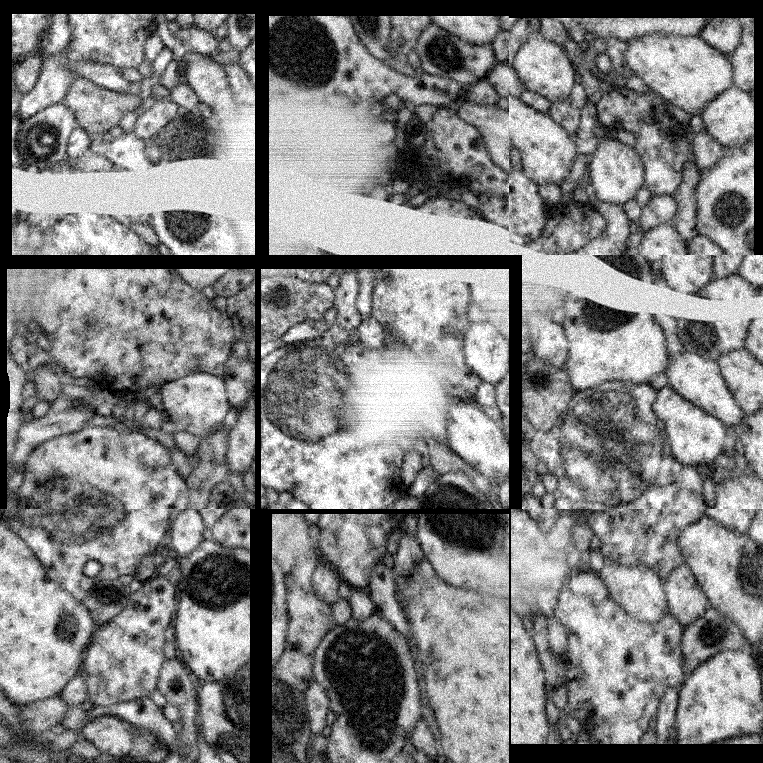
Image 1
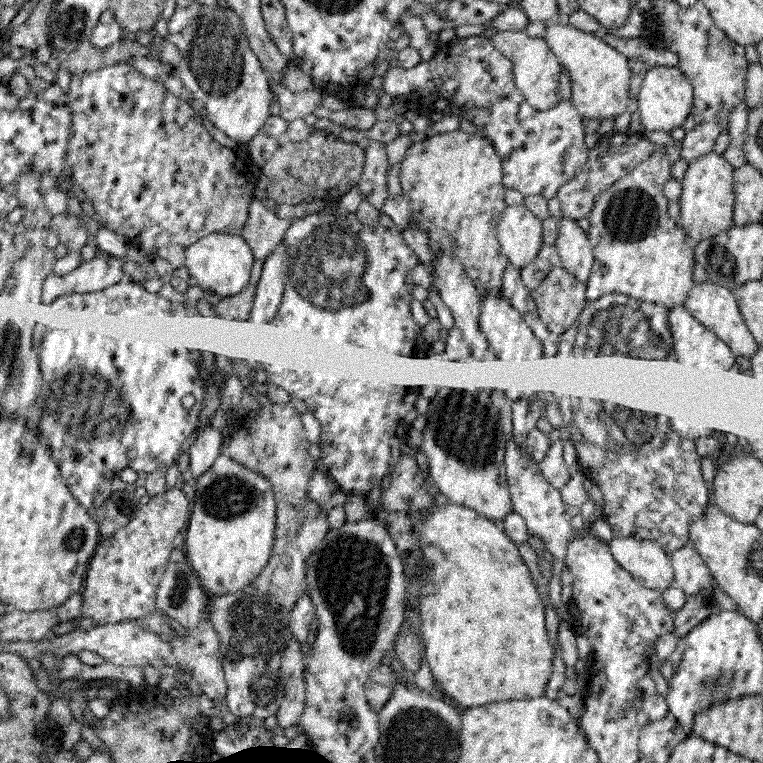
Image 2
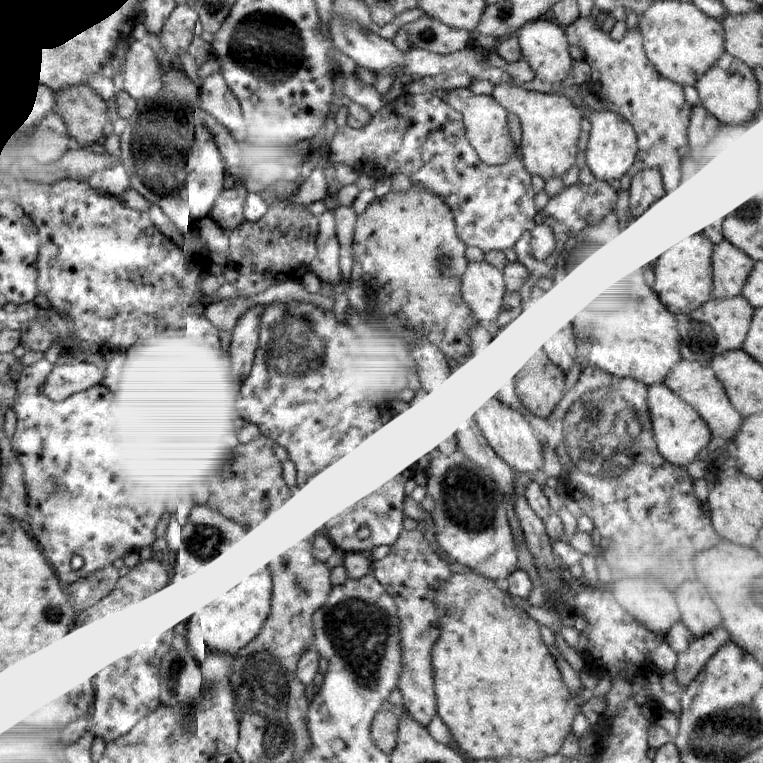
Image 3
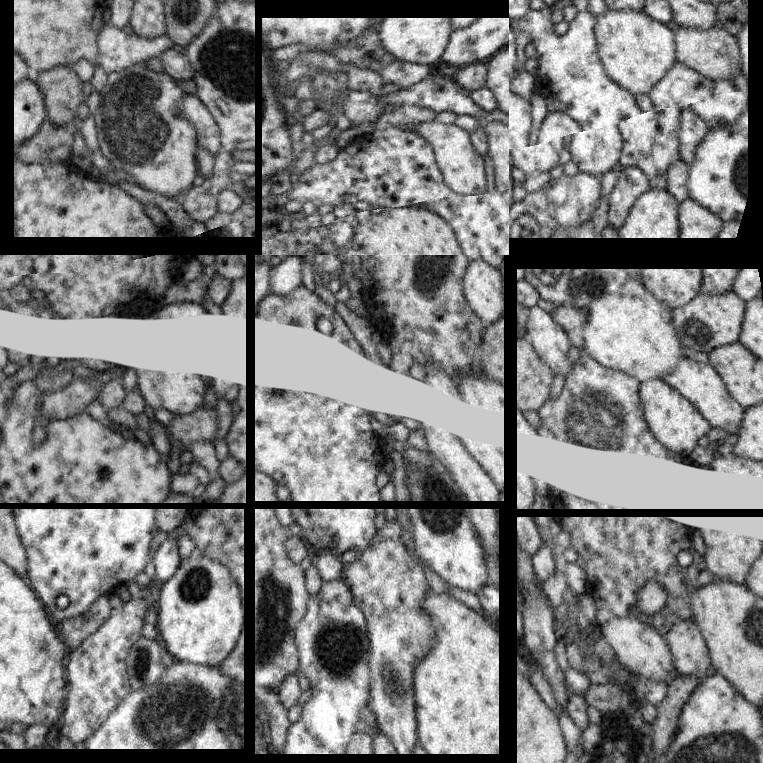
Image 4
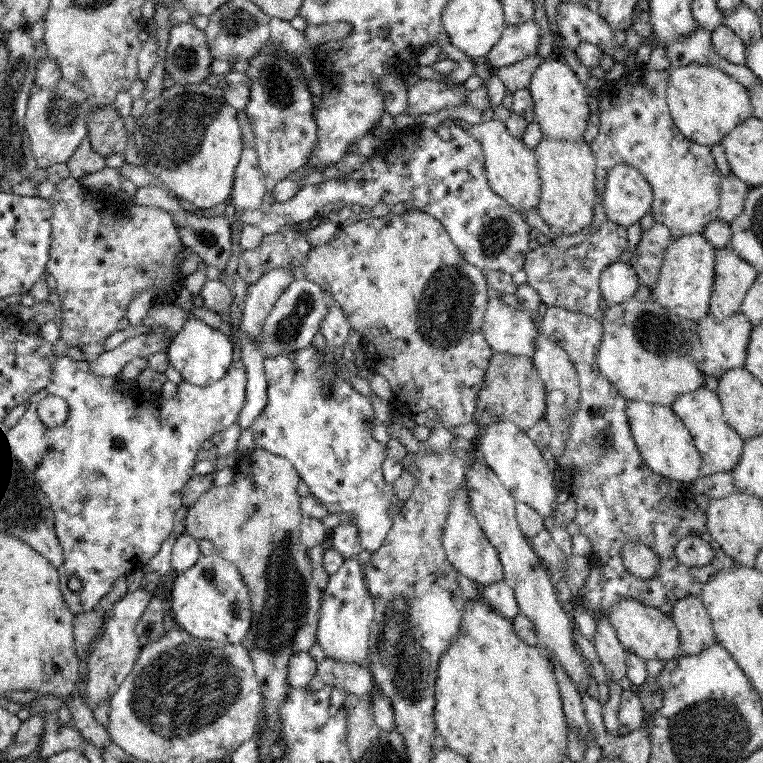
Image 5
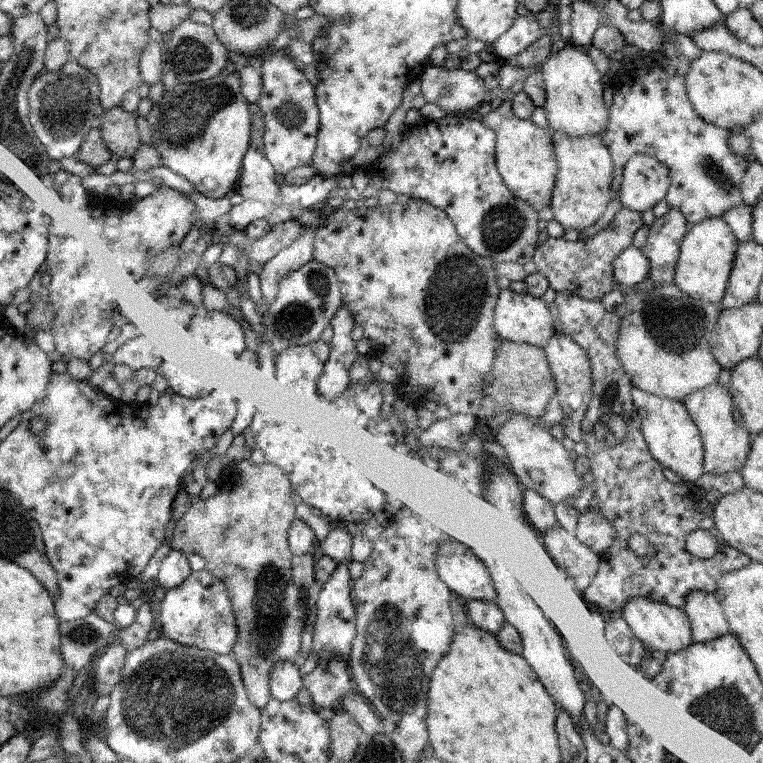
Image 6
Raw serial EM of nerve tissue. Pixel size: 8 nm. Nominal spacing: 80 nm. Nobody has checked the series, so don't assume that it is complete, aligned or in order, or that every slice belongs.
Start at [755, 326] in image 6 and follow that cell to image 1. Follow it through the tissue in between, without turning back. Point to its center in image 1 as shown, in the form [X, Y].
[718, 326]

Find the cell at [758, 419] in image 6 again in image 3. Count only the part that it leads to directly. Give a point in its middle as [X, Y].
[750, 388]

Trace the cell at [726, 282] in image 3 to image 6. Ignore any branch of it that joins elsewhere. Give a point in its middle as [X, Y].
[752, 260]

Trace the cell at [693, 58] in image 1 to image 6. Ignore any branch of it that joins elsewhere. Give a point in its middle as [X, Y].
[730, 93]

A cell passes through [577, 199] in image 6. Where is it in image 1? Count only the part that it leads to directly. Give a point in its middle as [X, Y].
[547, 150]

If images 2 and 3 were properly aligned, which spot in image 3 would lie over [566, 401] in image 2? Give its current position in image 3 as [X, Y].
[560, 448]

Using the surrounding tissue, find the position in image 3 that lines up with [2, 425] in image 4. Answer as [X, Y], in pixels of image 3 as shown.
[19, 393]

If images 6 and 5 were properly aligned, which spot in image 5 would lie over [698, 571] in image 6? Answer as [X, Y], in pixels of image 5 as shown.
[690, 581]

